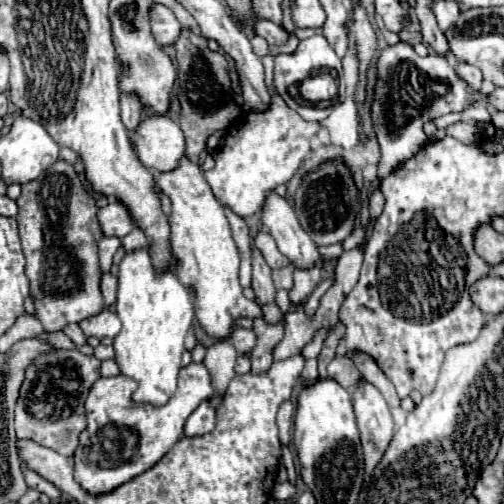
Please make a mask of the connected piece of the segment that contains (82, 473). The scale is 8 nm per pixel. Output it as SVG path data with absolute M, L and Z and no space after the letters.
M191 364L179 372L179 386L171 400L159 408L135 404L131 392L135 380L119 374L115 378L99 378L87 400L87 430L81 436L75 452L75 480L93 496L107 494L135 476L153 468L183 436L183 424L189 414L207 398L213 396L211 376L203 364Z

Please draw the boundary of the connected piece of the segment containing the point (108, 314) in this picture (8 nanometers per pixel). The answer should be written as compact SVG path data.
M103 310L99 316L91 316L79 322L79 326L83 328L85 336L95 336L95 338L105 338L105 336L117 336L121 330L119 318L115 312L111 310Z

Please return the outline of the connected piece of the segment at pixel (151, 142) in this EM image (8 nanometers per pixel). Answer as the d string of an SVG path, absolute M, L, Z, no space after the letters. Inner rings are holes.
M161 114L139 122L133 130L131 144L139 162L155 172L177 168L181 156L185 156L185 140L179 124Z

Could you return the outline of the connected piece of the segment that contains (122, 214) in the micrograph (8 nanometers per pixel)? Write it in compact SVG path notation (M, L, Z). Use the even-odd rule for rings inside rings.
M111 200L105 208L99 208L97 220L99 220L103 236L123 238L125 234L129 234L135 228L127 208L117 200Z

